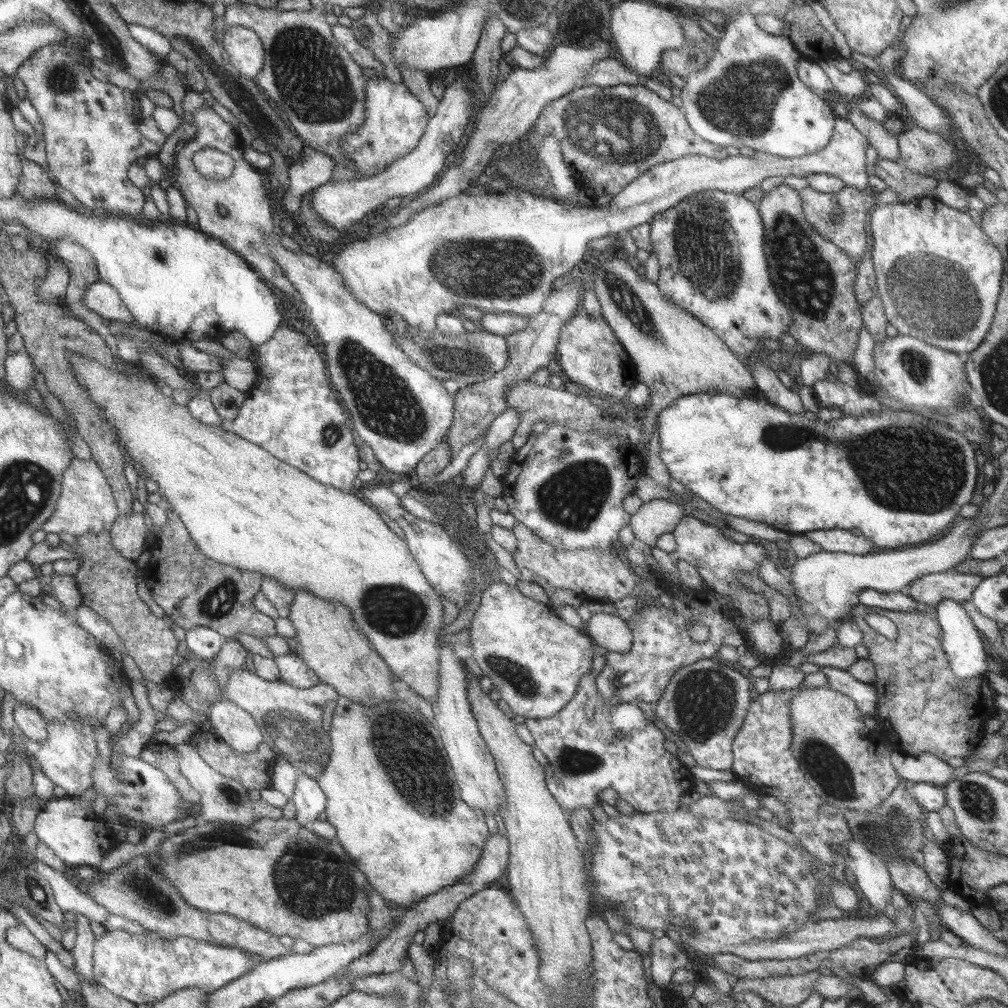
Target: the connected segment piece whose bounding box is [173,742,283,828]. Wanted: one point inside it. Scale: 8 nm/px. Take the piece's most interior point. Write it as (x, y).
(222, 801)

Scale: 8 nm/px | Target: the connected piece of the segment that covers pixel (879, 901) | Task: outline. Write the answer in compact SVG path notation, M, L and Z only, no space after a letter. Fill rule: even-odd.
M854 836L845 844L845 863L854 872L857 885L877 911L885 911L886 904L891 903L891 891L894 888L892 878L884 860L866 847L864 843L854 840Z

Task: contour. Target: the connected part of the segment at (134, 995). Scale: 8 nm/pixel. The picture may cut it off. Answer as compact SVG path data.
M124 930L107 931L95 938L95 980L112 994L134 1004L152 1004L184 988L202 988L210 993L242 978L258 964L258 958L230 945L215 945L194 937L162 939L158 932L141 935Z

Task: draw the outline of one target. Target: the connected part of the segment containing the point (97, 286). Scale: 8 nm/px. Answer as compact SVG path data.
M99 280L92 284L83 295L83 302L89 310L100 314L107 321L120 321L128 325L135 322L118 292L107 282Z

